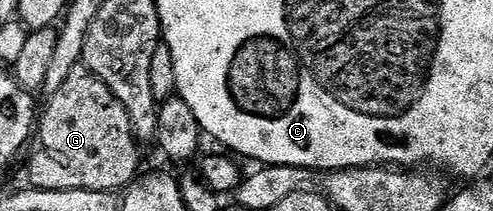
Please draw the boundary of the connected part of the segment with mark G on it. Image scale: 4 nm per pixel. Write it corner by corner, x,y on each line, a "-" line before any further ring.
82,66
69,70
69,78
61,82
56,92
46,97
47,109
42,109
37,120
37,140
39,145
32,147
31,165
27,172
31,175
30,187
41,190
105,190
118,193
127,188
139,176
139,148
135,133
131,131
131,120
125,106
117,102
113,90

